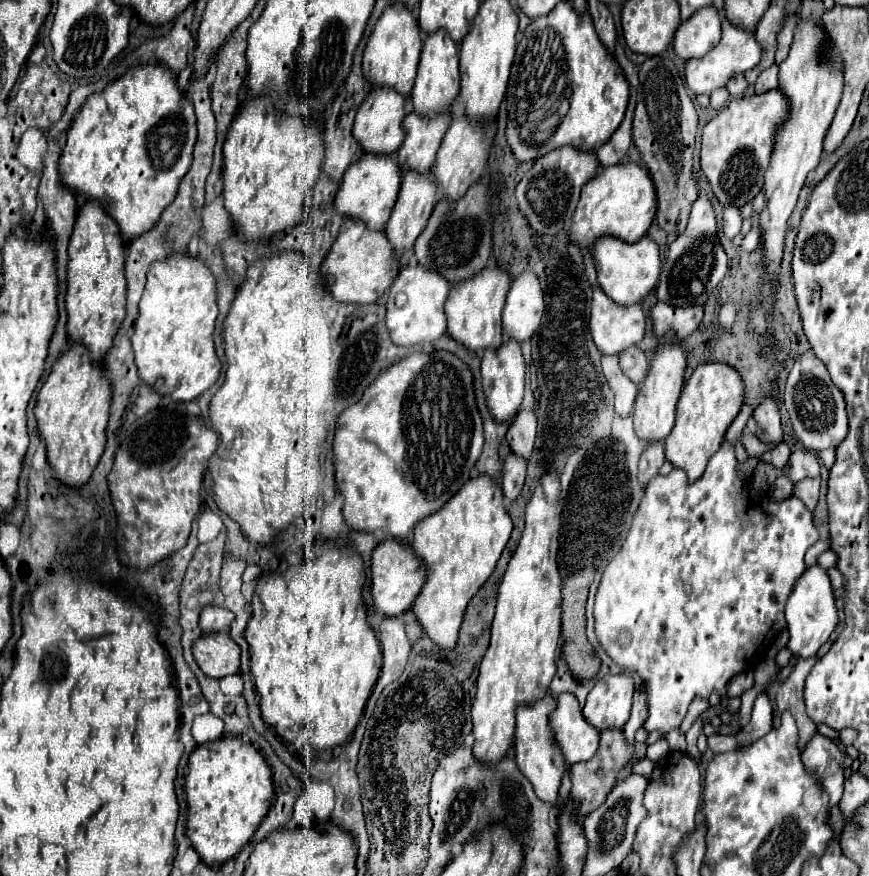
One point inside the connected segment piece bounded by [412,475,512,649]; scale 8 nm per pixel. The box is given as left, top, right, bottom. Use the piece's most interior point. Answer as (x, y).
(461, 544)

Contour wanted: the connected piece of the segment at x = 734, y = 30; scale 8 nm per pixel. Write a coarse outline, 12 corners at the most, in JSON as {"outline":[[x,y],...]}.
{"outline":[[724,19],[722,39],[688,59],[686,85],[710,95],[756,67],[754,33]]}

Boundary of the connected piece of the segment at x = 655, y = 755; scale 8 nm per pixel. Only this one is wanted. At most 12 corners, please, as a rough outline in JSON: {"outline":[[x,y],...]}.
{"outline":[[664,738],[649,745],[646,757],[662,759],[669,751]]}

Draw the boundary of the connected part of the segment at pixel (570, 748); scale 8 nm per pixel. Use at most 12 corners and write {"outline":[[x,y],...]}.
{"outline":[[572,693],[556,697],[550,729],[568,765],[596,753],[600,733]]}

